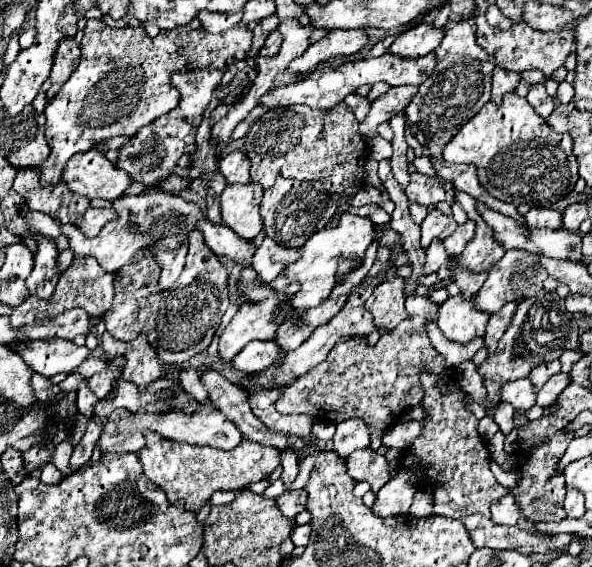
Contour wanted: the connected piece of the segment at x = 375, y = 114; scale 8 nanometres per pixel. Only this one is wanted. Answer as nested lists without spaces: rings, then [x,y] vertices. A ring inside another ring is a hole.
[[[394,86],[390,92],[386,92],[380,98],[376,98],[372,102],[370,114],[360,124],[360,134],[366,140],[372,140],[376,136],[378,124],[380,122],[386,122],[388,120],[388,114],[402,112],[412,102],[412,98],[416,96],[416,92],[418,92],[418,86],[400,86],[400,88]]]

